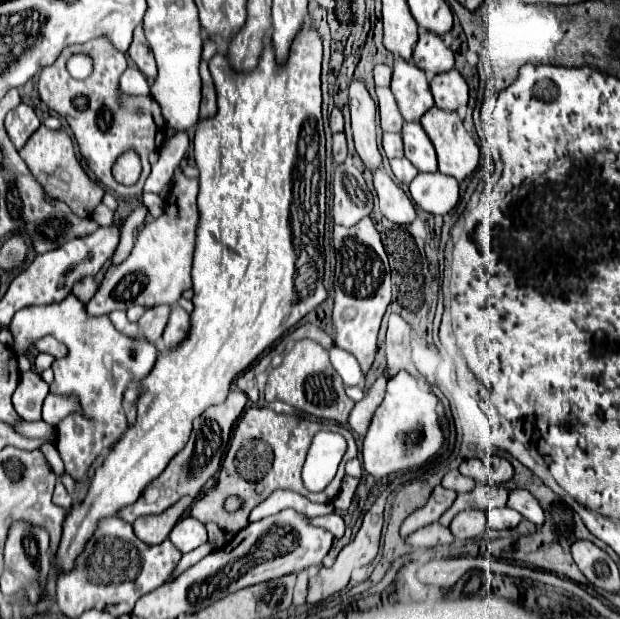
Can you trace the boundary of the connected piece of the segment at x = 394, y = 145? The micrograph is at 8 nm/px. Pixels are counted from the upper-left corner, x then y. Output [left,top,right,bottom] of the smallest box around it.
[382,132,404,160]

